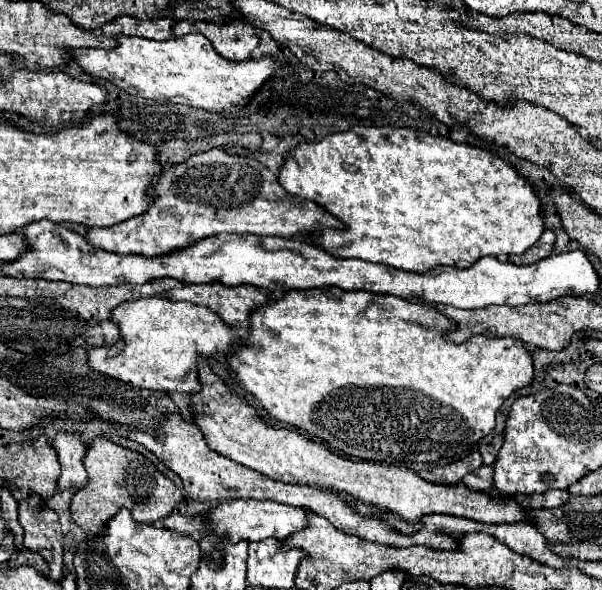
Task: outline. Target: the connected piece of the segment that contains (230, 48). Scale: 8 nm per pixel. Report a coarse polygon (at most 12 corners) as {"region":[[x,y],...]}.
{"region":[[245,20],[173,22],[173,36],[203,32],[213,48],[235,62],[259,44]]}

